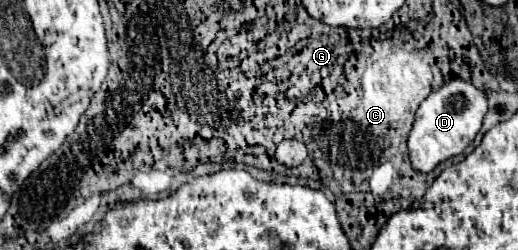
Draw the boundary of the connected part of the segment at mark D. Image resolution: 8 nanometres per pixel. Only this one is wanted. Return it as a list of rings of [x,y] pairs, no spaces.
[[[454,78],[448,84],[444,84],[440,90],[432,92],[420,104],[414,126],[408,136],[408,156],[412,168],[422,174],[430,174],[440,162],[462,154],[474,142],[486,110],[488,110],[488,102],[484,92],[480,92],[476,86],[460,78]]]

